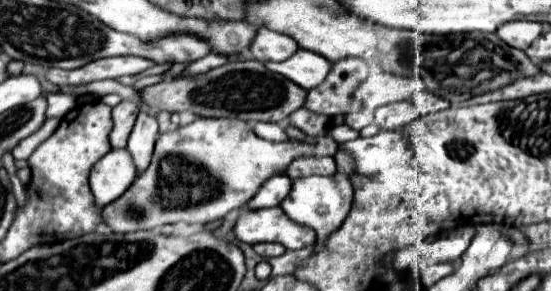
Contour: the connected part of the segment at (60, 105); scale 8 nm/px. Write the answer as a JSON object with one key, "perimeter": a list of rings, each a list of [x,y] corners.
{"perimeter":[[[49,93],[47,97],[49,109],[47,109],[47,117],[63,117],[67,111],[71,111],[77,103],[75,103],[75,95],[73,93]]]}

